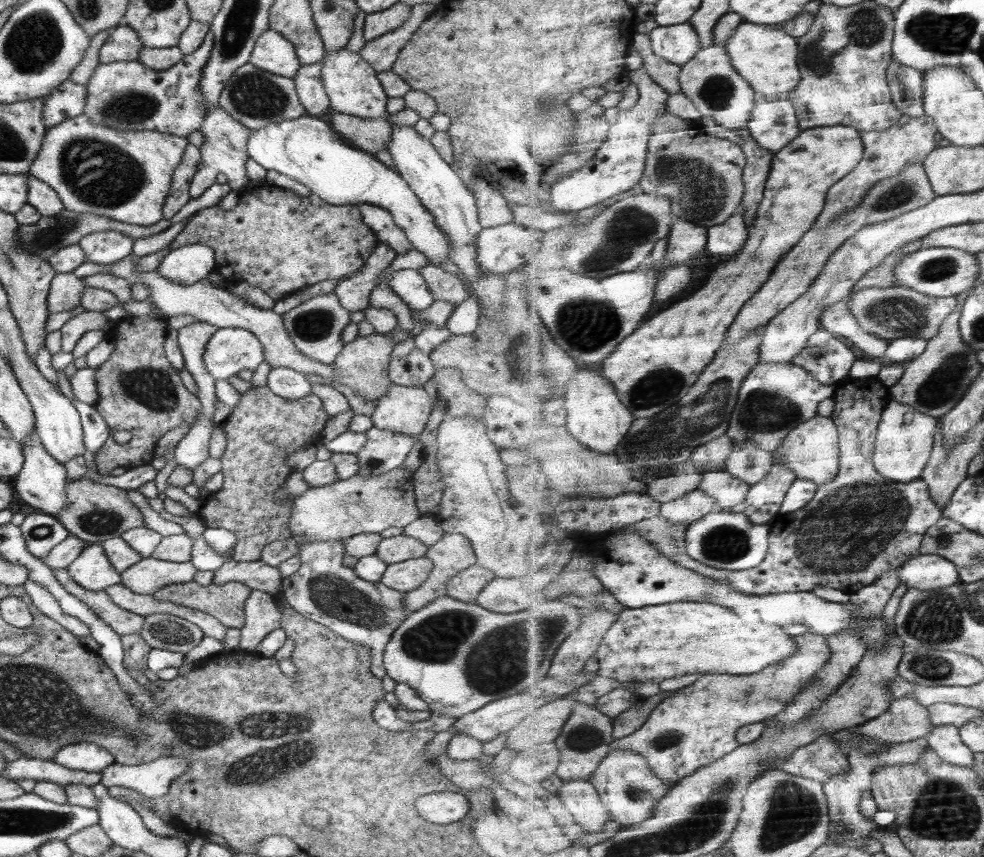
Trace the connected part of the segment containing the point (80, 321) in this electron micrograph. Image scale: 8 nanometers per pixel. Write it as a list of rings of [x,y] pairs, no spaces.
[[[84,311],[82,314],[70,317],[59,331],[62,352],[72,352],[82,334],[86,334],[87,331],[102,331],[105,323],[109,321],[108,317],[105,318],[104,311]]]

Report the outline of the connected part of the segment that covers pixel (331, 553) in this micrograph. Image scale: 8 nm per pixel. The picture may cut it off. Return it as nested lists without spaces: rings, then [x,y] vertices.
[[[345,539],[340,540],[315,540],[314,542],[303,542],[298,544],[301,560],[301,567],[294,575],[287,576],[282,579],[281,594],[286,599],[290,607],[298,612],[306,619],[318,622],[333,630],[336,634],[342,636],[343,639],[352,641],[368,647],[371,652],[371,667],[369,671],[379,679],[386,676],[383,665],[383,654],[385,646],[388,644],[395,628],[402,624],[407,618],[407,612],[402,608],[403,600],[405,600],[405,592],[388,588],[385,584],[378,582],[370,582],[362,580],[353,568],[343,564],[345,554]]]

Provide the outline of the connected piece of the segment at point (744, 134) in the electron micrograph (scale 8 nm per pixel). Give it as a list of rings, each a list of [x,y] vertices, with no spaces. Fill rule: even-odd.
[[[716,124],[707,127],[705,132],[722,139],[729,139],[742,145],[745,149],[749,163],[745,168],[747,189],[742,204],[747,208],[747,223],[752,226],[758,216],[762,201],[765,199],[776,153],[762,148],[761,144],[758,144],[758,141],[754,139],[754,134],[748,126],[732,130],[732,128]]]

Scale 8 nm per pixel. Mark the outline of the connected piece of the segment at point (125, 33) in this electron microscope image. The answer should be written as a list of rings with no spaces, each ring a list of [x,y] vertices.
[[[124,23],[114,27],[106,42],[101,46],[99,61],[102,64],[111,62],[138,61],[143,49],[138,33]]]

